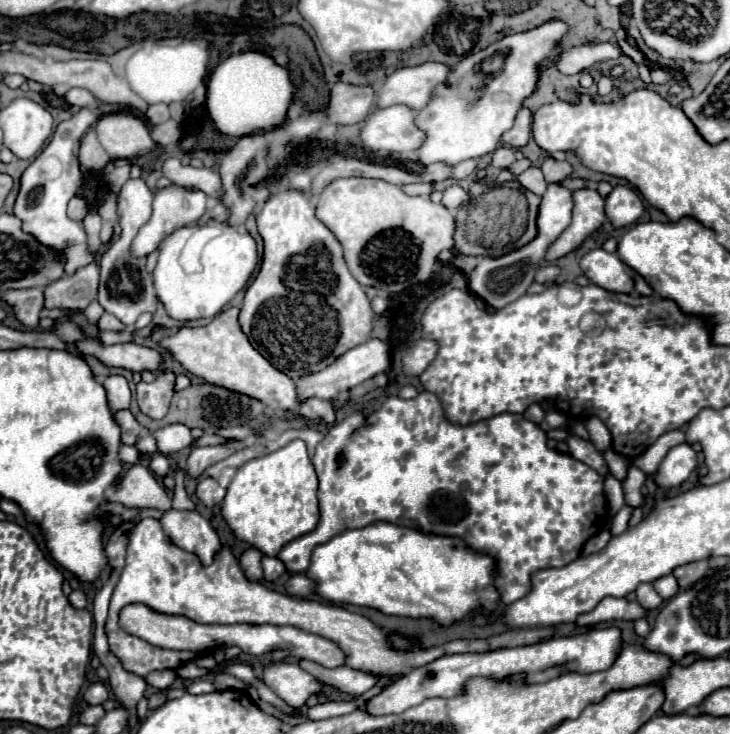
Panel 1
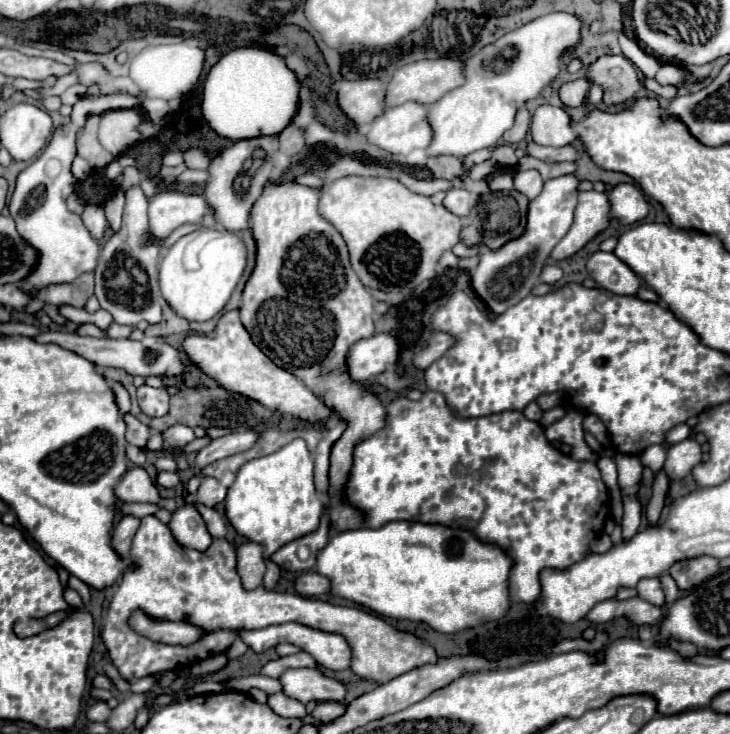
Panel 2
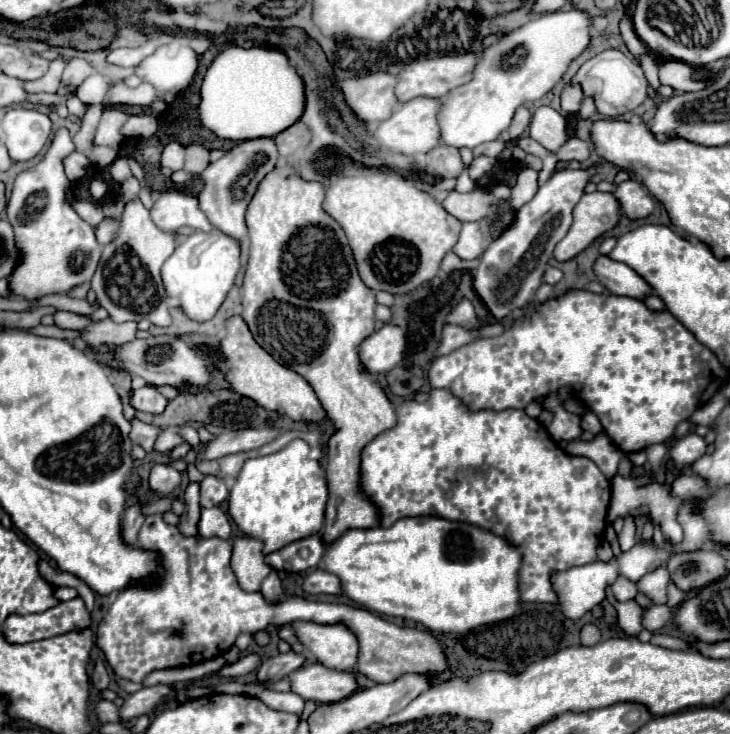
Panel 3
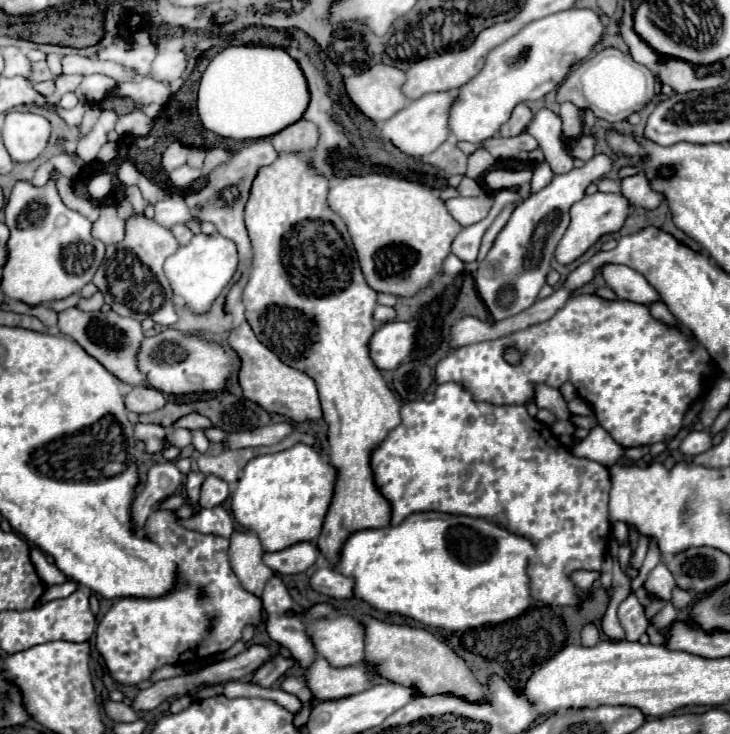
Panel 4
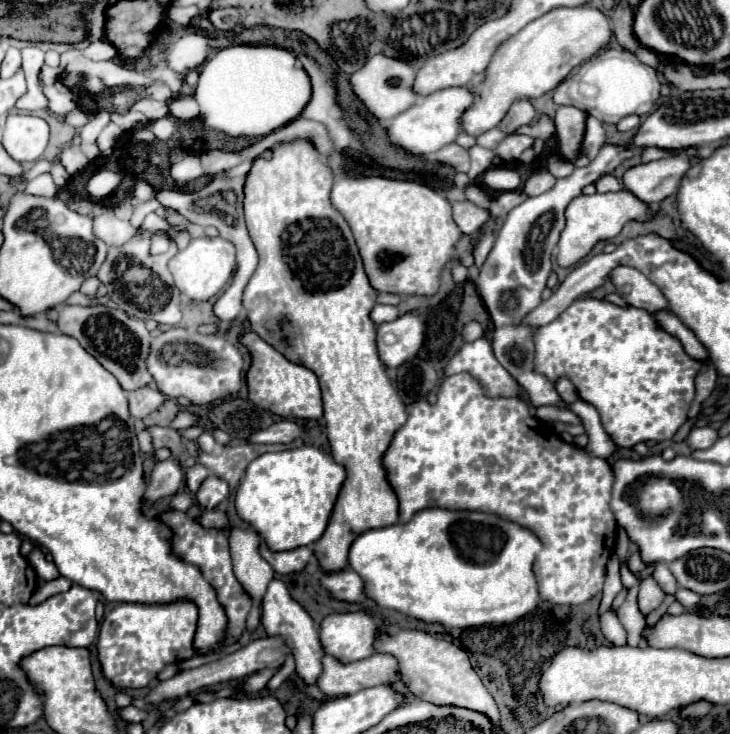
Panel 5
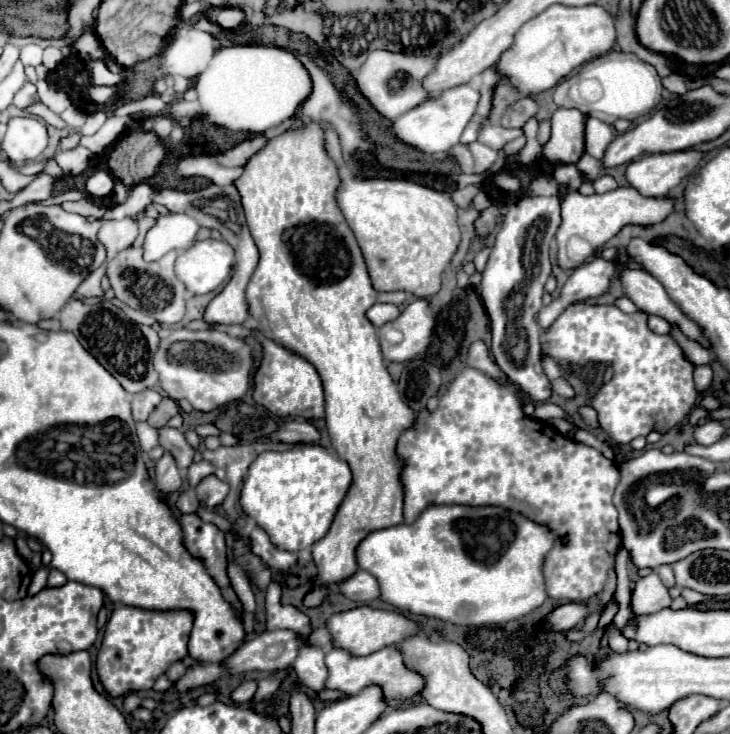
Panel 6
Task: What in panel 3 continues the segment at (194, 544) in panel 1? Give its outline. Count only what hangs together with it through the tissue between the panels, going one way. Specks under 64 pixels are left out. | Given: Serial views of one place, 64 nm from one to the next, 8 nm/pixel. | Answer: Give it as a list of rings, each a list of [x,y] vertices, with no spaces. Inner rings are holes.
[[[190,484],[186,488],[186,508],[180,516],[178,528],[182,536],[200,536],[198,534],[198,520],[200,520],[200,504],[198,504],[198,484]]]

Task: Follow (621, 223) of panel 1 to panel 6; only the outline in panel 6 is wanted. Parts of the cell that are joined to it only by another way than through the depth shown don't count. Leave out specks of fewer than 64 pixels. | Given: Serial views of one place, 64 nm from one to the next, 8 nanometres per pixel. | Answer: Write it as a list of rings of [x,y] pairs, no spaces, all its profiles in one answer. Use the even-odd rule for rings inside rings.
[[[670,152],[646,154],[626,168],[626,180],[646,198],[664,198],[674,186],[690,176],[702,162],[702,152]]]

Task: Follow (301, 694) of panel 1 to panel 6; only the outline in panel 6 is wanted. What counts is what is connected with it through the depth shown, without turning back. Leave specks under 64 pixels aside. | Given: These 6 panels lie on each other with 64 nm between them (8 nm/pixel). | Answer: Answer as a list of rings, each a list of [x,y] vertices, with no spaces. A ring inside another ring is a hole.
[[[386,646],[386,648],[382,648],[382,650],[378,650],[378,652],[370,654],[370,656],[352,656],[346,650],[332,648],[326,654],[326,668],[328,668],[326,688],[328,690],[340,690],[340,692],[344,692],[348,696],[354,696],[362,688],[376,684],[376,686],[380,686],[384,690],[386,700],[392,700],[392,698],[406,700],[406,698],[418,696],[418,692],[424,688],[424,678],[418,672],[412,672],[412,670],[408,670],[404,666],[402,654],[394,646]]]

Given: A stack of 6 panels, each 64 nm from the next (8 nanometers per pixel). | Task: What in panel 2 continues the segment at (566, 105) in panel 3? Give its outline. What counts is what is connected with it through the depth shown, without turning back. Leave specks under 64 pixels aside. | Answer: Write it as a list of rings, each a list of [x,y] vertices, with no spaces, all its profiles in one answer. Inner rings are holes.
[[[580,78],[580,80],[574,80],[574,82],[568,82],[562,86],[560,90],[560,98],[566,106],[578,106],[584,98],[584,94],[588,92],[590,84],[586,78]]]

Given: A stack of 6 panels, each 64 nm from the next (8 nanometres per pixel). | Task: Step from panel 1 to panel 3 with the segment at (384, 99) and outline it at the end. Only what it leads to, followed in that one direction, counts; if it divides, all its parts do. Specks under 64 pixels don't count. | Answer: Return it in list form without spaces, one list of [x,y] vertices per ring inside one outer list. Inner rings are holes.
[[[452,54],[452,56],[438,56],[438,58],[428,58],[428,60],[416,60],[406,64],[398,72],[398,82],[396,82],[396,98],[398,102],[408,102],[418,96],[428,96],[428,98],[442,98],[446,96],[452,88],[458,88],[460,84],[466,84],[472,78],[472,68],[476,64],[480,54]]]

